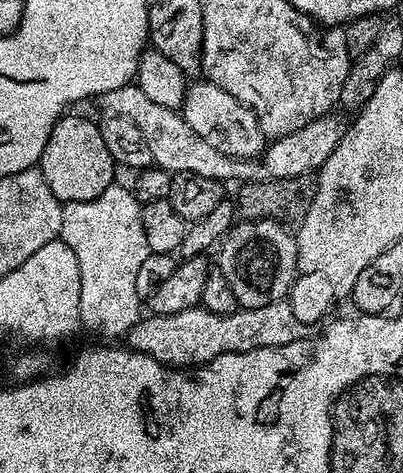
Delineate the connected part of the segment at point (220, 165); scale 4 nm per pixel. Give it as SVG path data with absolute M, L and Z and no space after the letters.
M134 83L123 85L114 91L106 91L98 99L98 105L105 109L103 111L105 114L130 119L130 123L134 123L138 131L142 131L146 143L150 143L153 162L159 168L167 169L171 174L206 175L221 183L290 179L315 174L324 166L326 159L334 151L334 147L338 147L340 137L345 130L345 126L340 125L336 115L320 117L317 121L311 121L309 125L290 135L273 140L258 159L245 159L231 157L218 151L218 147L210 147L210 143L202 139L202 135L195 133L185 123L183 116L177 110L158 107L158 103L153 103Z

